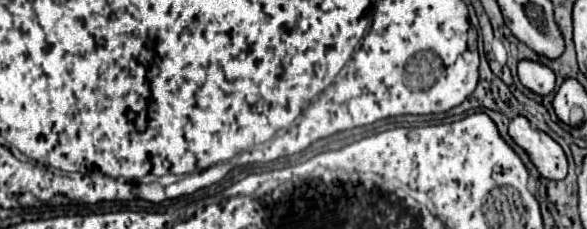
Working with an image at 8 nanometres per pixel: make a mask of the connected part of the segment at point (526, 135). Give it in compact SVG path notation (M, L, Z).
M522 115L514 117L508 127L510 137L526 149L540 175L546 179L564 179L568 175L568 161L562 147L544 131L532 129L530 121Z

